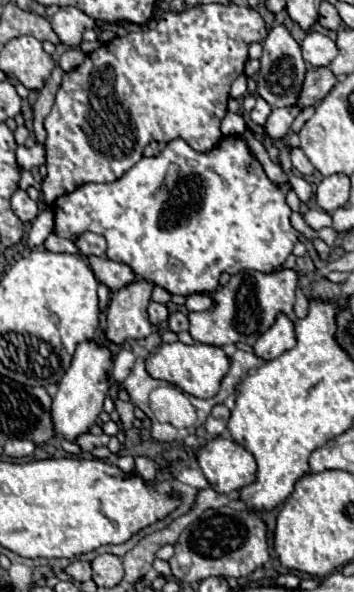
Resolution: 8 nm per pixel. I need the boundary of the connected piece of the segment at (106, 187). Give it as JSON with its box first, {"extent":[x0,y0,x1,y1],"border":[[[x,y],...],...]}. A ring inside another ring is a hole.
{"extent":[52,137,298,295],"border":[[[222,137],[222,141],[206,153],[188,147],[182,139],[174,139],[156,157],[142,157],[130,167],[120,179],[112,183],[88,183],[76,191],[62,195],[52,205],[54,211],[54,233],[58,237],[72,237],[84,231],[98,233],[106,239],[106,257],[118,263],[130,265],[138,277],[148,279],[172,295],[192,293],[214,293],[222,273],[236,275],[240,271],[262,271],[270,273],[284,265],[292,253],[298,233],[290,225],[290,207],[286,205],[286,193],[292,189],[290,183],[276,185],[264,173],[260,161],[252,155],[250,147],[240,137]],[[172,167],[186,171],[186,181],[194,177],[194,191],[172,193],[166,203],[156,203],[154,193],[164,183],[166,173]]]}

